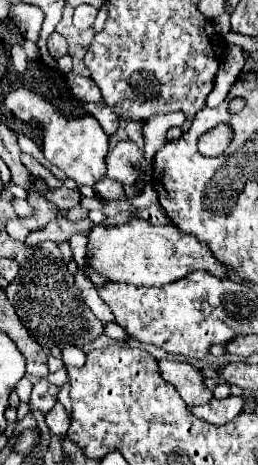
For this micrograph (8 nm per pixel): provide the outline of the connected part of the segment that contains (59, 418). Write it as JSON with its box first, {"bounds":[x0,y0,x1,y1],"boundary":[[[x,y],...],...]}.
{"bounds":[45,404,69,440],"boundary":[[[55,404],[51,408],[51,412],[45,416],[45,422],[51,430],[53,436],[57,436],[59,440],[63,440],[67,436],[67,430],[69,430],[69,414],[65,410],[63,404]]]}

